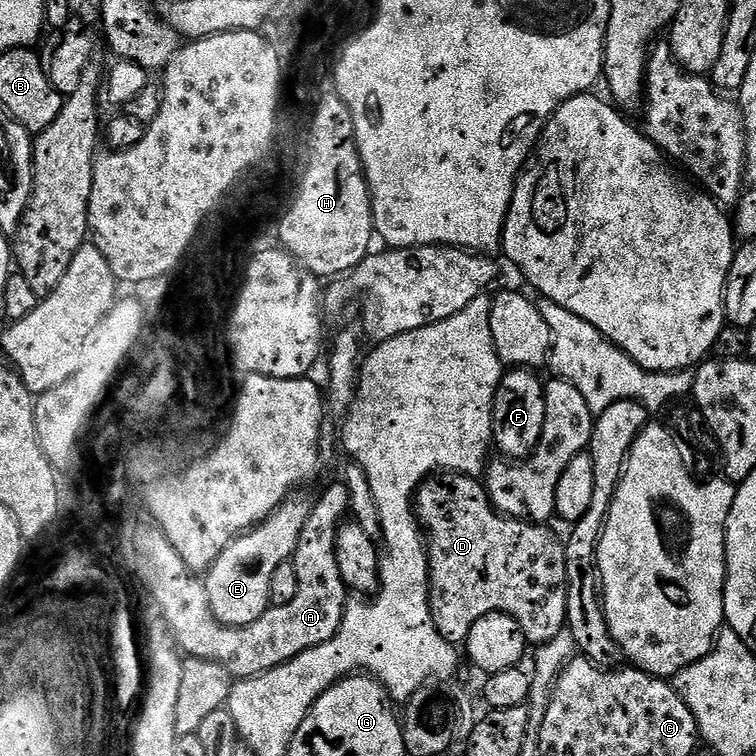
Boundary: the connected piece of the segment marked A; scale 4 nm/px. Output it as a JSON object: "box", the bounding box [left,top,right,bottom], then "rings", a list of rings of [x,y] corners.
{"box":[162,482,350,680],"rings":[[[343,482],[330,485],[314,500],[306,526],[302,526],[296,553],[290,561],[294,574],[298,574],[298,594],[294,594],[294,599],[286,602],[286,606],[270,606],[262,618],[246,626],[230,628],[219,623],[210,610],[210,602],[204,604],[200,592],[188,592],[188,596],[184,596],[184,580],[180,580],[180,592],[168,596],[168,615],[162,620],[181,653],[193,660],[214,662],[236,680],[248,680],[266,670],[274,670],[274,666],[290,662],[290,658],[298,658],[298,654],[314,646],[322,646],[322,642],[330,642],[338,626],[342,626],[344,607],[350,599],[336,557],[336,532],[345,523],[350,506],[350,494]]]}

